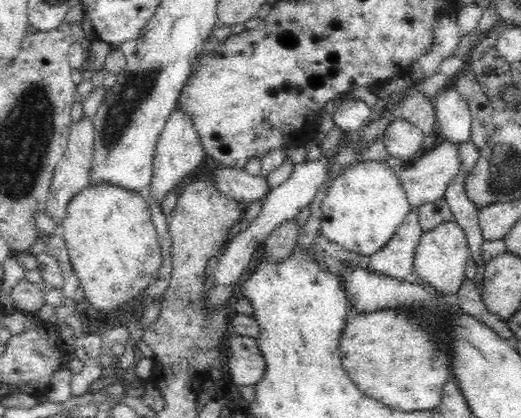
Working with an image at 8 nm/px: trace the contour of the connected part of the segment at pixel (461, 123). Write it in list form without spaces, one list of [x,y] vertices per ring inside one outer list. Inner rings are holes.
[[[455,90],[439,92],[434,99],[437,130],[455,144],[469,140],[472,114],[467,102]]]

